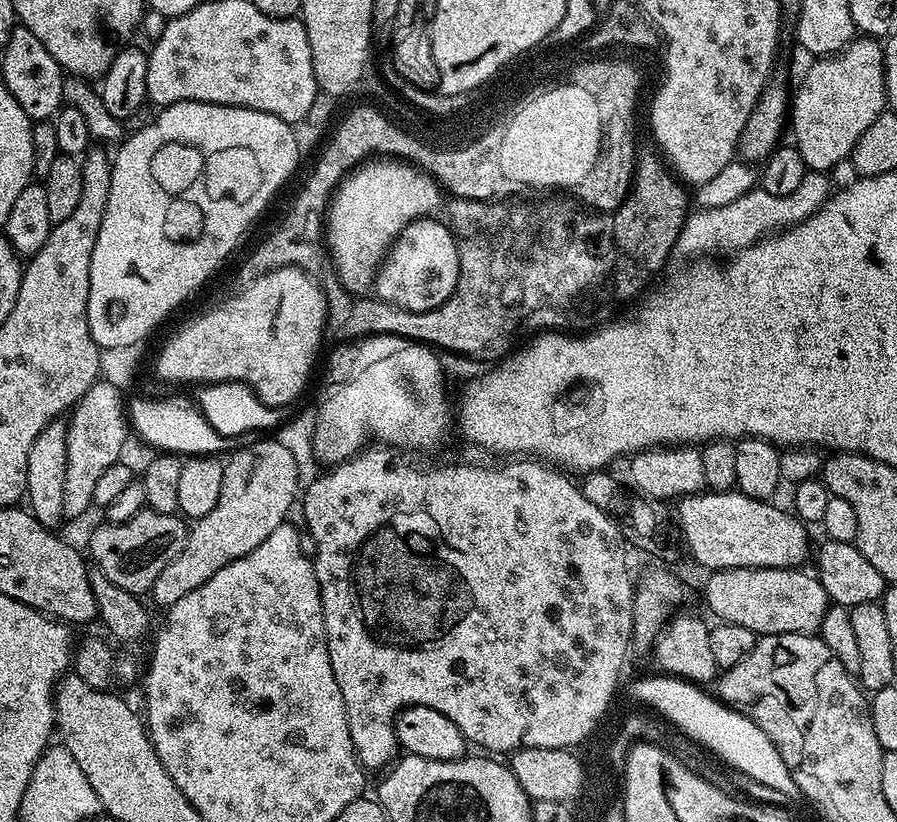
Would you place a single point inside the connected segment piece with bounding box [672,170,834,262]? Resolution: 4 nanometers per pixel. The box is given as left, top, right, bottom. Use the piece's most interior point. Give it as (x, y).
(730, 228)

